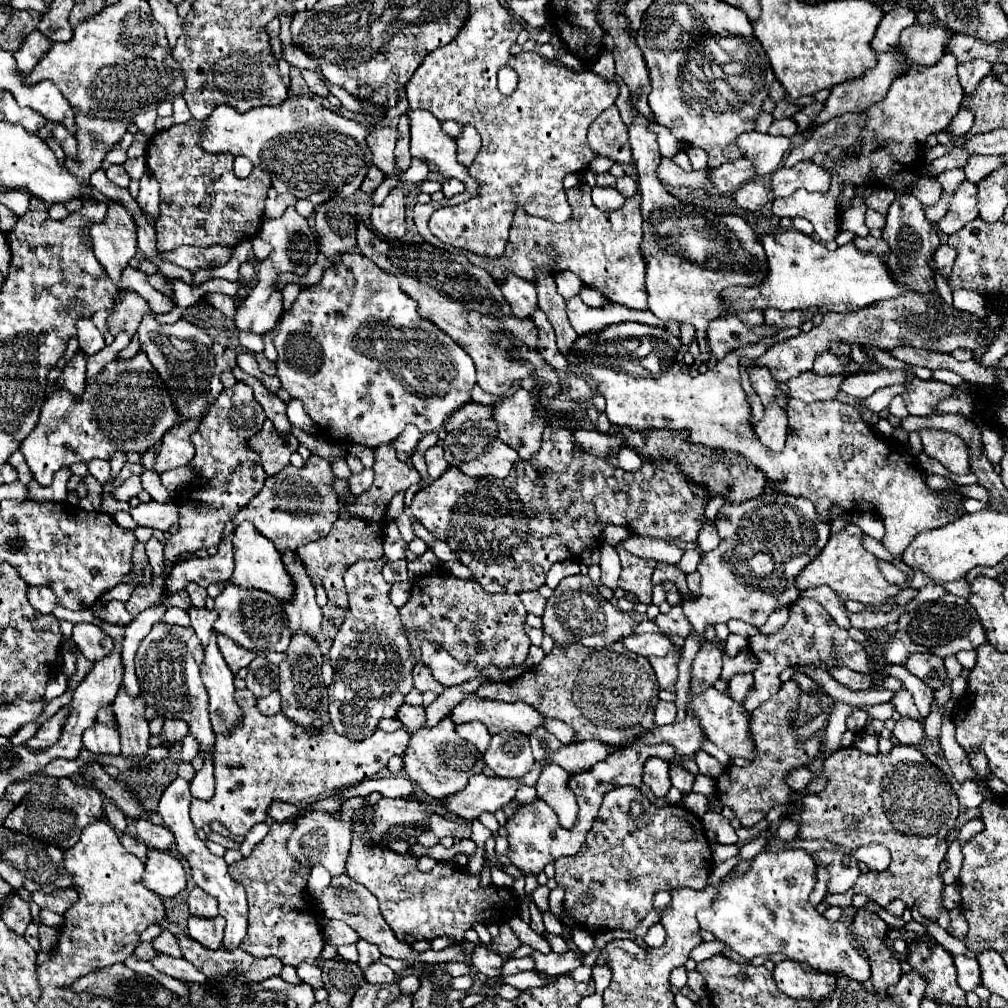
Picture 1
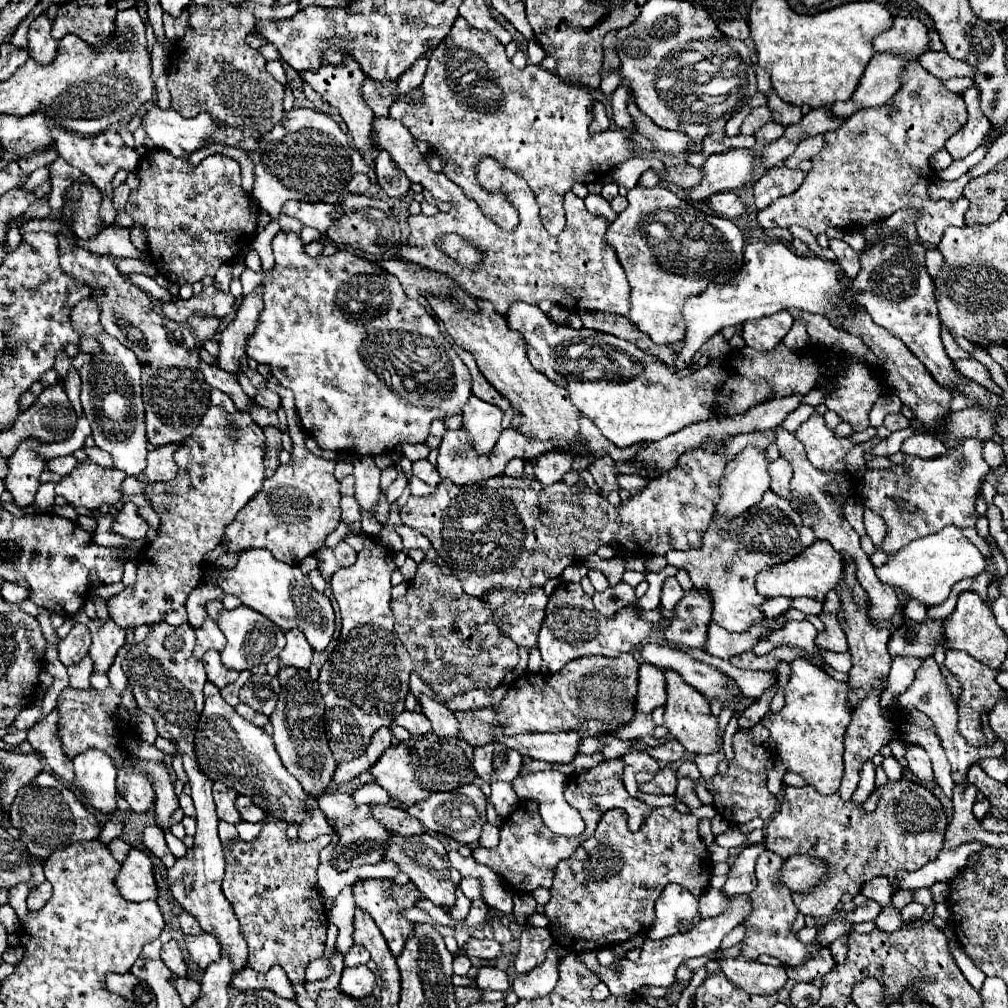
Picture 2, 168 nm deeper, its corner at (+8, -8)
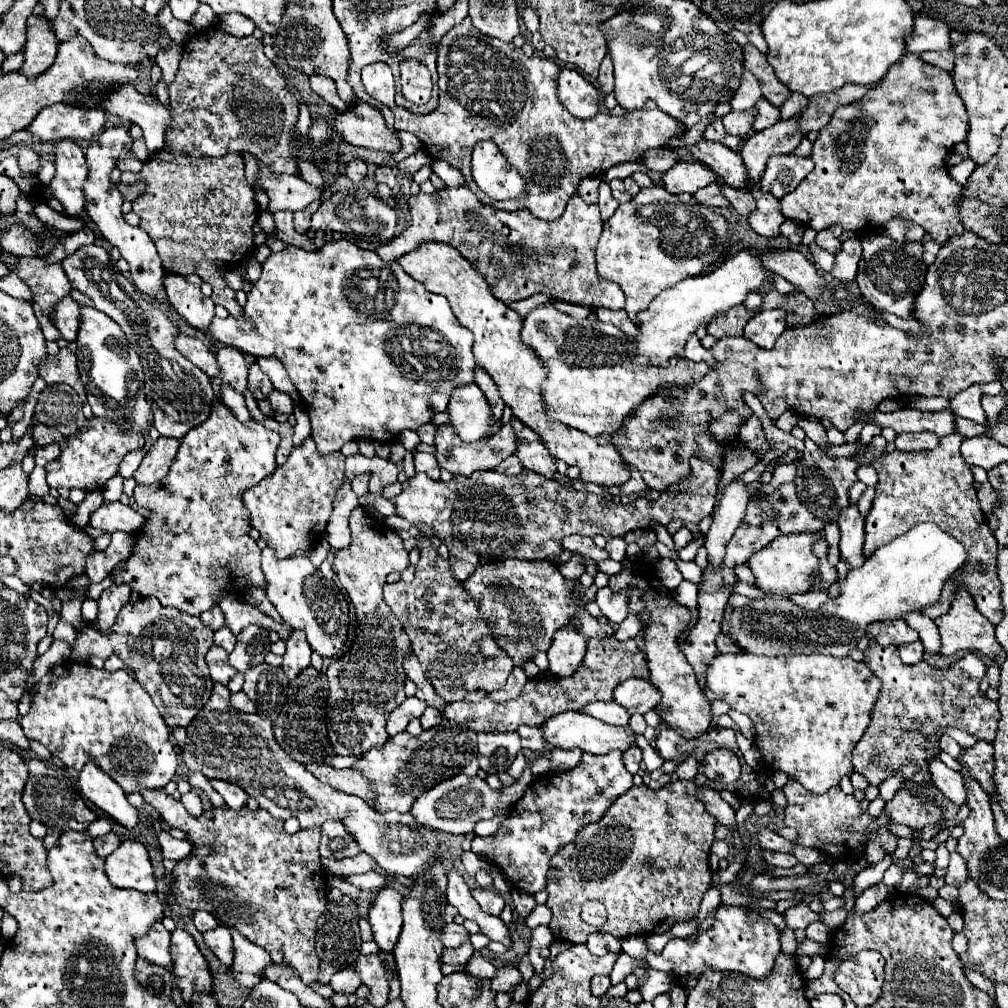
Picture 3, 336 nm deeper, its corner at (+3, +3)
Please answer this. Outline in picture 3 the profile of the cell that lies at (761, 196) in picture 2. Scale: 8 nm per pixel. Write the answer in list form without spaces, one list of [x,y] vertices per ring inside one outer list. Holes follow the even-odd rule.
[[[773,155],[767,163],[767,169],[759,181],[763,193],[771,193],[781,199],[783,195],[797,189],[797,185],[813,171],[811,157],[795,155]]]

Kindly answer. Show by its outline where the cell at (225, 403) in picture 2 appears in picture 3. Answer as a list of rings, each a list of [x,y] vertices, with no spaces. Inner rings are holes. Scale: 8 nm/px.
[[[223,389],[223,403],[233,411],[233,415],[241,421],[241,423],[249,423],[251,415],[245,407],[245,399],[241,393],[235,393],[235,389]]]

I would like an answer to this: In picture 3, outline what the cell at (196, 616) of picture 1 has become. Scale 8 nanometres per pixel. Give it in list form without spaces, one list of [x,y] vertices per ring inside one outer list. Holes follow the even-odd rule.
[[[223,627],[223,629],[215,631],[215,645],[223,647],[227,653],[231,653],[235,647],[235,635],[227,627]]]

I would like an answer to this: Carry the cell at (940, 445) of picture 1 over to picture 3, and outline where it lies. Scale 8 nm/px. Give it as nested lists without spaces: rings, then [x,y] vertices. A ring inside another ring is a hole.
[[[901,433],[895,445],[899,451],[929,451],[939,445],[939,437],[935,433]]]

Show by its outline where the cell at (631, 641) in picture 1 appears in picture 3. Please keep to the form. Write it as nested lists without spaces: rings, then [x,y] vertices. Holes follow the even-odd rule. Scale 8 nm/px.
[[[751,653],[715,655],[713,663],[707,667],[707,687],[715,695],[729,703],[753,721],[755,745],[771,771],[783,771],[787,777],[799,781],[811,793],[825,793],[837,787],[845,775],[853,773],[853,749],[863,737],[869,721],[871,709],[881,693],[881,681],[871,673],[865,663],[857,663],[851,657],[833,655],[781,655],[765,657]]]

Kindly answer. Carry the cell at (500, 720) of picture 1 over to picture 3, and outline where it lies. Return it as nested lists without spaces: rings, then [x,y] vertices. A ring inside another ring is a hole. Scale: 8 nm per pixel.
[[[567,711],[567,713],[559,713],[559,717],[551,717],[551,721],[545,723],[545,739],[549,745],[555,745],[559,749],[573,749],[579,747],[583,751],[589,753],[607,753],[611,749],[619,749],[625,751],[627,747],[631,747],[635,743],[635,731],[625,725],[625,727],[617,727],[617,725],[607,725],[603,721],[597,721],[593,717],[587,717],[583,713],[577,711]]]

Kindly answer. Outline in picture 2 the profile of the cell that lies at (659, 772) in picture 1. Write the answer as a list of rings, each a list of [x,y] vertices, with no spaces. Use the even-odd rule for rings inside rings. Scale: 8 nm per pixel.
[[[630,752],[630,756],[624,756],[624,786],[632,798],[638,798],[642,792],[638,788],[636,774],[638,772],[650,772],[652,776],[658,774],[660,762],[644,752]]]

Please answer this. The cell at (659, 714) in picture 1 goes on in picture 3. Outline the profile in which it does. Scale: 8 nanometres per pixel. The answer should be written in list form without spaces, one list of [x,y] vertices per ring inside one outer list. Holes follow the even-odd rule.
[[[615,701],[587,703],[583,707],[583,713],[591,715],[603,723],[609,723],[609,725],[627,725],[629,723],[629,713],[625,709],[621,709],[619,705],[615,705]]]

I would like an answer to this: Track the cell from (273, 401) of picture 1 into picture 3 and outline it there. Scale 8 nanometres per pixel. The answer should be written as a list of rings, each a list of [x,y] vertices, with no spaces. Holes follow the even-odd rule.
[[[177,333],[175,335],[175,349],[181,355],[185,355],[195,367],[205,371],[209,377],[215,377],[215,373],[219,373],[219,369],[215,369],[215,355],[203,345],[203,341],[189,337],[185,333]]]

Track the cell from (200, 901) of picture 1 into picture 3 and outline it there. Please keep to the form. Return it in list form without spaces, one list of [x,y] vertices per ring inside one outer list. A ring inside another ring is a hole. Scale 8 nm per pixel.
[[[195,911],[193,923],[195,923],[195,927],[197,927],[201,933],[217,927],[217,919],[215,919],[211,913],[207,913],[207,911]]]

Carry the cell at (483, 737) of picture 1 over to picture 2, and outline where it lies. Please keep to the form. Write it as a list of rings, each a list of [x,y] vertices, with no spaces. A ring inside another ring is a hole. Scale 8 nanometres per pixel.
[[[420,696],[418,702],[420,702],[422,712],[426,714],[426,718],[432,722],[432,730],[438,736],[454,736],[454,738],[458,738],[458,734],[460,734],[460,722],[456,720],[456,716],[454,716],[452,710],[436,704],[428,696]]]

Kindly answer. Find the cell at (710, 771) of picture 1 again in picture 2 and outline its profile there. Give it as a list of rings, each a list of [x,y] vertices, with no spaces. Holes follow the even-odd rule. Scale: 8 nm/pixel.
[[[682,762],[680,768],[676,770],[676,774],[678,774],[678,778],[682,778],[682,776],[688,776],[692,780],[698,780],[700,778],[700,770],[698,770],[696,762]]]

